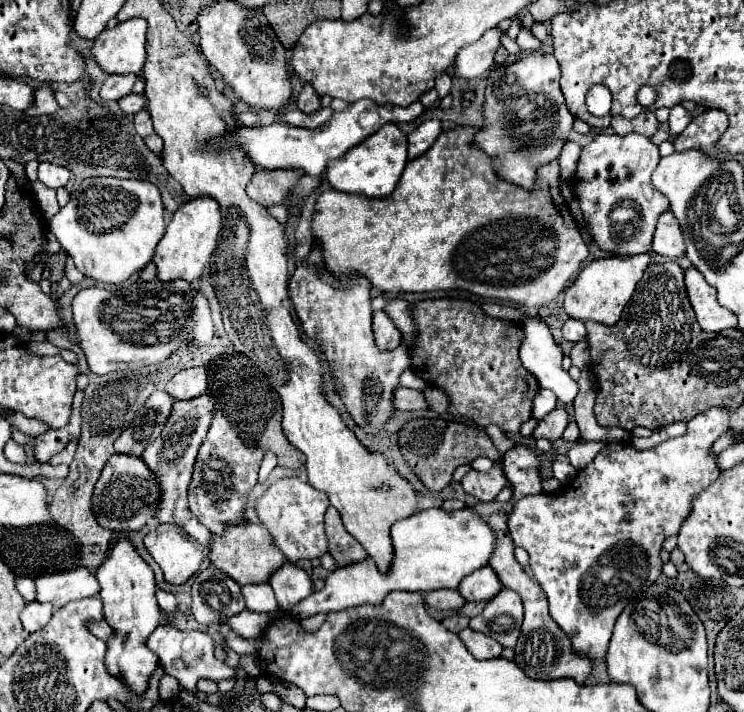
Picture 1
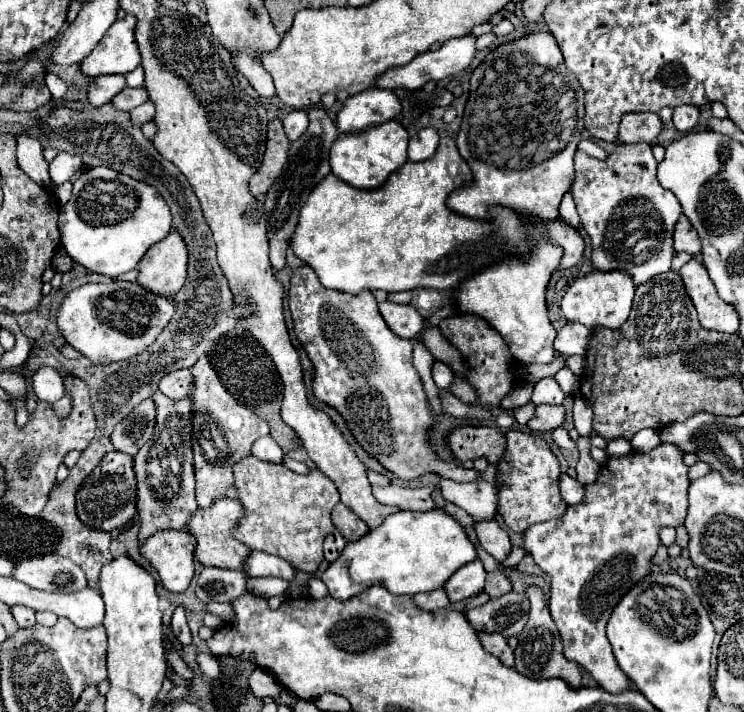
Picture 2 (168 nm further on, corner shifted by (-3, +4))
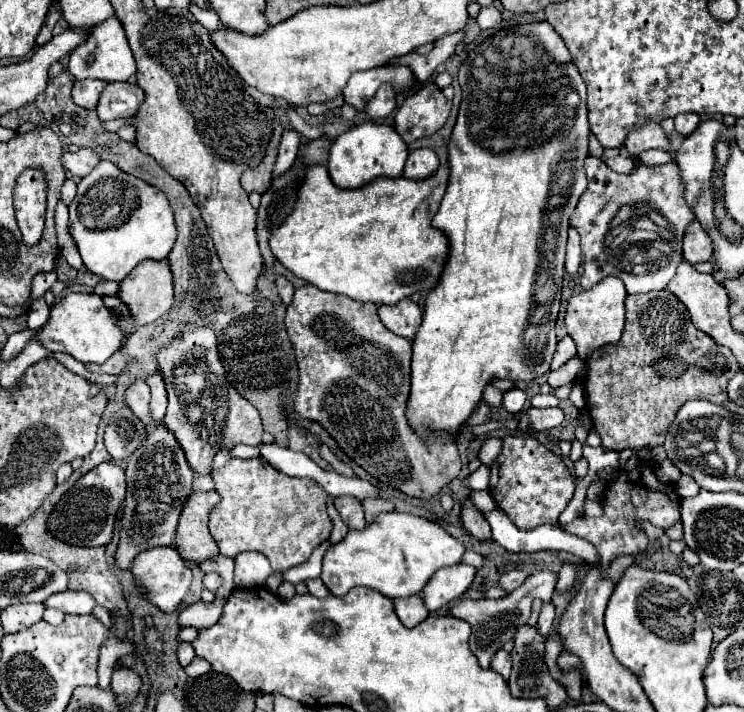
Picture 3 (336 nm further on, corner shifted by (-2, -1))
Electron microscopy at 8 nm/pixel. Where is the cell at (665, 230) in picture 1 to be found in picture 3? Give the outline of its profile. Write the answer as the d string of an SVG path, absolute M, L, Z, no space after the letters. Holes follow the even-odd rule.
M691 222L685 230L685 238L683 238L683 258L689 264L697 264L697 262L707 262L711 260L713 254L713 246L711 246L711 238L707 236L707 232L699 226L699 222Z

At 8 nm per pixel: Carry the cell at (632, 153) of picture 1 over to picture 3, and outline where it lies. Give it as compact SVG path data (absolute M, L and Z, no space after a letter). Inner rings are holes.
M587 156L585 160L585 174L587 174L587 190L581 194L575 212L571 216L571 224L579 230L581 234L581 248L583 248L583 276L581 276L581 286L583 288L593 288L599 280L605 276L617 276L625 282L627 294L641 294L649 290L663 290L669 280L675 276L675 268L683 260L681 256L681 240L685 226L695 220L691 214L691 208L683 202L681 198L681 182L679 182L679 168L675 162L661 164L661 166L647 166L641 160L635 160L635 170L629 174L617 174L601 158ZM641 214L647 214L651 220L655 220L657 232L643 230L637 224L637 218Z

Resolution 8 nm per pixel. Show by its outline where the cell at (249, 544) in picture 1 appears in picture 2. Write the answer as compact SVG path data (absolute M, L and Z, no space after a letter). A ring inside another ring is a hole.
M230 497L216 499L210 509L198 509L198 513L192 515L192 521L188 523L188 531L196 537L196 551L194 551L196 561L212 567L244 569L246 561L244 557L248 557L248 547L232 537L232 525L236 525L242 515L244 515L242 505Z

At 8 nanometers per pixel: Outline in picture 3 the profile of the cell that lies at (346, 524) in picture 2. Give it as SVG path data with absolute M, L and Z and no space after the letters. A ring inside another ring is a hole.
M335 498L335 508L341 516L341 520L349 526L349 530L363 530L365 528L365 518L363 518L363 508L357 498Z

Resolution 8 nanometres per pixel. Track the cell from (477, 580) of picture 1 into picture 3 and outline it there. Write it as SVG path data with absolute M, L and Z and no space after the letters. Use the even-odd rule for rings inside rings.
M455 564L435 572L435 578L425 586L423 600L431 612L439 610L441 606L457 600L461 594L469 590L475 580L477 570L469 564Z

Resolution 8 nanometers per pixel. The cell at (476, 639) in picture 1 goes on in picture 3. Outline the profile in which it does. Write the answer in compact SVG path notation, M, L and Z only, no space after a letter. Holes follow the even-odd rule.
M497 650L495 656L493 656L493 660L491 660L491 668L493 668L495 672L499 672L499 674L507 680L509 674L511 674L511 656L509 656L509 652Z

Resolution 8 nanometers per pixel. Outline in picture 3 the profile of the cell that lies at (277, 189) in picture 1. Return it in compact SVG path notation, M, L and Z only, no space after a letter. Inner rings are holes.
M277 126L271 134L271 142L267 146L267 152L263 156L263 162L257 166L257 168L251 168L251 170L245 170L243 172L243 178L241 178L241 186L247 194L251 192L267 192L269 186L271 186L271 180L273 180L273 166L275 166L275 158L277 158L277 148L279 148L279 140L281 140L281 132L283 132L283 126Z

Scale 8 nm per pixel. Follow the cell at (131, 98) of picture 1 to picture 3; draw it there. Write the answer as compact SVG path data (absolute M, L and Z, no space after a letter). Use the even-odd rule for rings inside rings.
M113 82L101 94L97 114L101 120L129 118L137 114L143 100L145 100L145 94L139 86L127 84L127 82Z

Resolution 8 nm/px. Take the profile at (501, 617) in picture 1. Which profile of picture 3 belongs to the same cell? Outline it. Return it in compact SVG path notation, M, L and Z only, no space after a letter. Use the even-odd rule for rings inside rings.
M541 570L541 572L533 574L533 576L529 576L523 582L523 586L519 586L517 590L513 590L511 594L507 594L507 596L503 596L499 600L487 600L487 598L481 598L481 600L459 600L459 602L455 602L451 606L451 614L455 618L461 618L461 620L469 622L469 626L473 630L471 632L471 650L473 650L473 654L477 656L477 660L479 660L479 664L483 668L489 668L493 654L499 648L503 648L503 644L507 640L513 640L513 636L515 636L519 626L527 624L527 620L531 616L531 600L535 596L541 596L547 602L551 600L551 594L555 590L555 580L557 580L557 576L553 572Z

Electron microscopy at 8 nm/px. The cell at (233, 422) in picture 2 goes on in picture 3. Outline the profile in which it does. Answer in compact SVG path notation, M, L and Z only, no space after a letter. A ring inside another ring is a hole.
M211 328L187 332L183 338L159 350L157 358L169 394L169 408L163 422L175 432L189 466L197 474L213 474L211 464L219 450L231 450L237 444L256 447L261 443L264 430L259 412L227 382L217 356L217 338Z

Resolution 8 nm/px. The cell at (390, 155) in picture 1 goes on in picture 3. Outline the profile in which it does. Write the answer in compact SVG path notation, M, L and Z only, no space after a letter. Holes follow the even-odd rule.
M363 122L343 132L329 150L329 176L339 188L361 188L379 176L397 178L403 174L403 166L407 160L407 144L395 132L395 128L377 122Z

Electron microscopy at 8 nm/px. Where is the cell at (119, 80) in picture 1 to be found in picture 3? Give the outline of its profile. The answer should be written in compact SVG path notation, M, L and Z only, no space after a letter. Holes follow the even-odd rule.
M75 80L73 86L73 100L77 106L95 110L101 98L101 92L107 88L109 82L105 80Z

